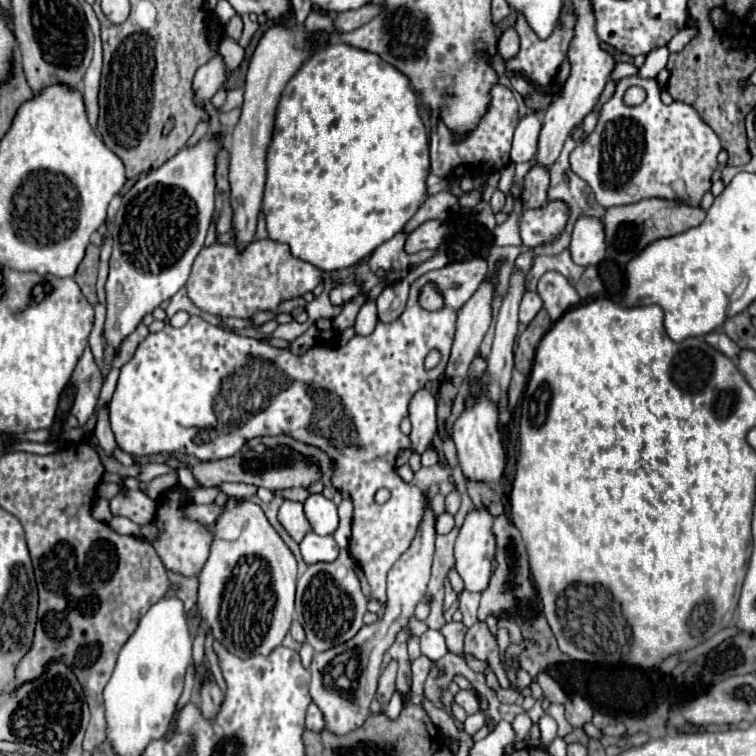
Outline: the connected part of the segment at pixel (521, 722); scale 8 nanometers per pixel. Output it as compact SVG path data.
M521 713L521 715L517 715L515 719L513 719L513 731L515 731L515 735L517 735L517 743L515 743L515 747L517 749L523 749L525 745L527 745L527 737L529 737L529 729L531 729L531 719L529 719L529 715L527 713Z

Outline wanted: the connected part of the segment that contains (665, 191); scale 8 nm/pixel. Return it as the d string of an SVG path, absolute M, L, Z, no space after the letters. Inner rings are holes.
M635 75L635 77L621 79L617 83L617 91L613 99L601 107L601 117L599 117L597 127L593 129L591 135L587 135L583 143L579 143L571 151L569 163L571 163L571 171L591 185L599 205L603 207L629 205L629 203L637 203L649 197L663 197L663 199L683 201L687 205L699 205L703 193L711 189L711 175L719 167L717 163L719 151L721 151L719 137L699 117L699 113L691 105L681 103L681 101L673 101L671 105L661 103L657 81ZM633 85L643 87L647 91L647 97L641 105L629 107L623 103L623 95Z

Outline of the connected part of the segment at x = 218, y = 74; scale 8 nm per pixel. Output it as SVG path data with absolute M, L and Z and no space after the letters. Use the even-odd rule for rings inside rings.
M217 53L195 73L195 79L193 79L195 101L201 105L201 101L211 99L223 87L225 79L227 79L227 67L221 53Z

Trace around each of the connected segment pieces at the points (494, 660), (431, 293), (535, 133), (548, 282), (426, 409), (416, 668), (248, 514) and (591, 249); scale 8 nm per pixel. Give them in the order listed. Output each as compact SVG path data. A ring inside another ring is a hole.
M485 621L475 623L465 637L465 653L473 653L478 660L487 661L499 681L502 688L508 689L511 683L506 676L505 671L500 664L499 647L497 639L489 631Z
M427 283L421 291L421 297L419 297L419 305L429 309L429 311L435 311L439 307L443 307L443 297L437 293L435 285L433 283Z
M529 111L525 117L519 119L519 125L513 137L513 149L511 149L513 163L525 163L531 157L535 157L539 133L541 133L541 113L539 111Z
M547 271L539 279L537 293L541 295L543 307L547 309L553 321L557 321L567 309L575 307L581 301L575 287L569 283L569 279L557 271Z
M419 389L413 397L411 397L411 403L409 403L409 421L413 425L411 429L411 451L417 451L417 453L423 453L427 449L427 445L433 441L433 437L437 435L437 413L435 413L435 397L429 389Z
M423 655L419 659L411 661L411 703L415 705L421 703L424 693L424 683L432 666L433 662L427 659L427 657L423 657Z
M233 499L225 505L227 511L217 519L215 523L215 539L213 539L213 545L211 545L211 555L199 575L199 615L203 619L203 627L211 629L213 631L213 637L215 639L221 639L221 643L231 651L231 653L237 653L239 657L251 657L251 655L269 655L277 645L281 645L283 637L287 635L289 627L291 627L291 621L293 621L293 601L295 601L295 583L297 583L297 561L293 557L293 553L289 551L289 547L283 543L283 539L277 535L277 531L271 527L271 523L267 521L265 513L261 511L259 505L251 503L251 501L243 501L243 503L235 503Z
M579 215L573 227L569 251L577 265L599 265L605 259L603 219L595 215Z

